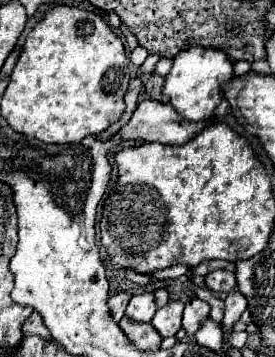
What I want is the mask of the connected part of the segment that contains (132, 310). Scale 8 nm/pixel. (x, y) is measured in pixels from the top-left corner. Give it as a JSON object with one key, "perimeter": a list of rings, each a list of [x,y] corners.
{"perimeter":[[[138,294],[130,298],[130,304],[126,308],[126,316],[134,322],[150,322],[154,312],[156,312],[156,304],[154,304],[154,294]]]}

